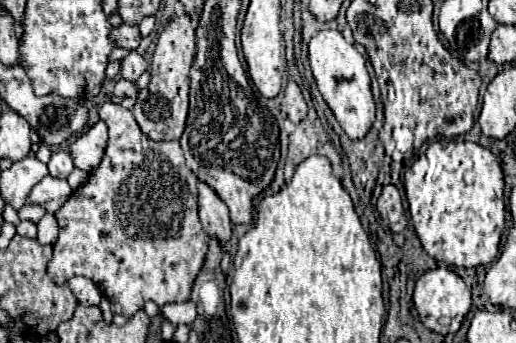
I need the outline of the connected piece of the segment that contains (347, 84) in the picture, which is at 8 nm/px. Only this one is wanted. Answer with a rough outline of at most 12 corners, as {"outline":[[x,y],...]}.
{"outline":[[318,31],[310,65],[350,139],[376,119],[366,59],[340,31]]}

